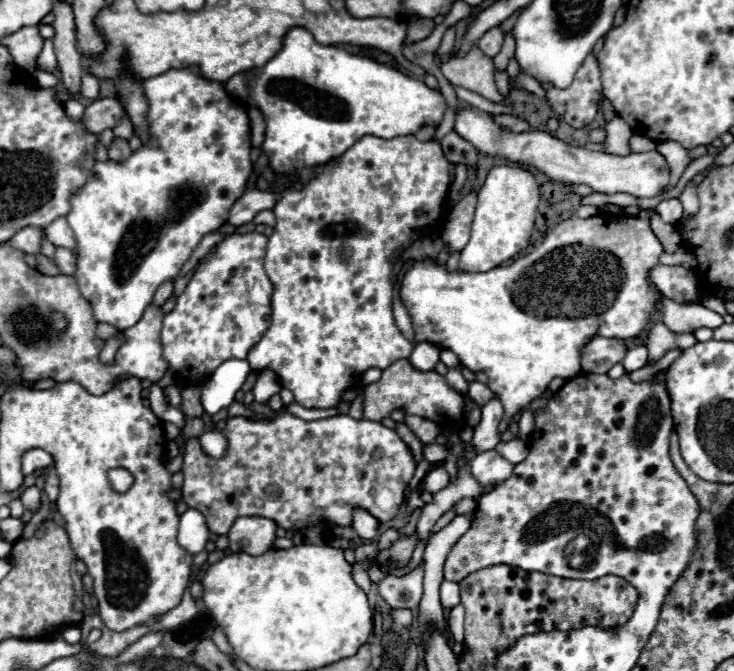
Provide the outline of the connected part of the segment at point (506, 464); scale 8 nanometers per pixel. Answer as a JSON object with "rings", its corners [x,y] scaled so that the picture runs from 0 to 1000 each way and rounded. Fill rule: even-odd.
{"rings":[[[673,672],[654,675],[643,684],[643,708],[657,726],[676,726],[698,708],[700,693]]]}

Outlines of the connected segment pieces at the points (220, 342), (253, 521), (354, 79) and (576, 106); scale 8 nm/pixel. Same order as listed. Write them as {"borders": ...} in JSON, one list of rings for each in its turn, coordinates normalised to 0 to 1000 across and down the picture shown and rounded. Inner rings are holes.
{"borders":[[[[351,344],[308,350],[305,359],[300,359],[294,371],[264,401],[264,410],[256,419],[251,437],[240,446],[237,461],[223,472],[218,499],[223,535],[229,538],[232,553],[237,553],[243,562],[256,562],[262,571],[272,571],[283,565],[294,553],[294,547],[308,535],[335,535],[338,523],[357,505],[357,499],[368,487],[372,425],[360,399],[362,362],[365,353]]],[[[324,770],[316,782],[316,788],[311,791],[311,803],[313,803],[313,821],[332,821],[338,827],[354,827],[362,824],[376,803],[376,779],[371,773],[362,770]]],[[[398,40],[387,52],[384,73],[360,100],[338,106],[335,115],[338,154],[351,159],[362,180],[357,225],[362,228],[373,258],[401,258],[417,249],[441,246],[463,234],[496,201],[534,207],[542,201],[561,201],[575,186],[599,186],[608,162],[602,139],[580,130],[578,121],[556,115],[531,97],[518,97],[504,85],[474,79],[469,70],[436,67],[414,40]]],[[[809,82],[801,85],[777,130],[747,133],[747,127],[741,127],[741,133],[747,139],[747,154],[763,177],[768,177],[779,189],[798,189],[801,183],[807,183],[820,148],[815,88]]]]}

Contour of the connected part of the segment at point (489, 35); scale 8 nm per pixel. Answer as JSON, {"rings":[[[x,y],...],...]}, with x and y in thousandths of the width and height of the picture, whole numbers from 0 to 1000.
{"rings":[[[673,40],[673,43],[668,43],[668,46],[662,46],[662,49],[657,52],[657,58],[651,61],[651,73],[654,73],[662,85],[676,85],[678,76],[681,76],[681,70],[684,70],[684,61],[687,61],[684,46],[681,46],[678,40]]]}

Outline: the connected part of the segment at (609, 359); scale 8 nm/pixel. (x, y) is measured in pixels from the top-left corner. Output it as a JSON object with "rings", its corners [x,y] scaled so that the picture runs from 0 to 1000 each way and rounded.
{"rings":[[[807,502],[790,529],[796,556],[828,556],[837,541],[845,541],[853,526],[853,517],[845,514],[842,505]]]}

